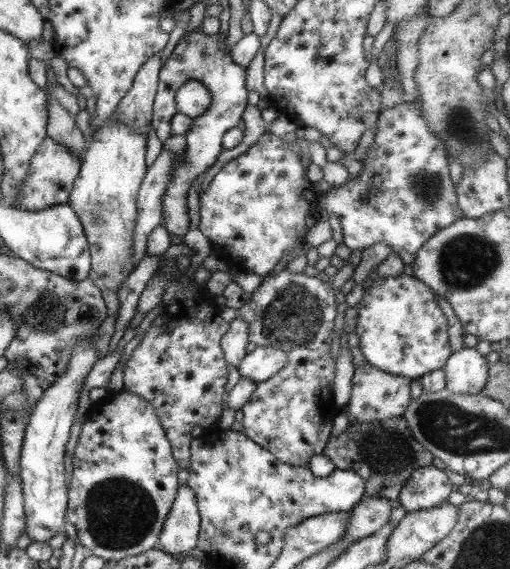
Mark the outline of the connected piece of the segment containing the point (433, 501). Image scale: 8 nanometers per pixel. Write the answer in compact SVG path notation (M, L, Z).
M433 465L418 467L403 482L397 500L405 512L429 509L446 501L454 489L442 469Z

